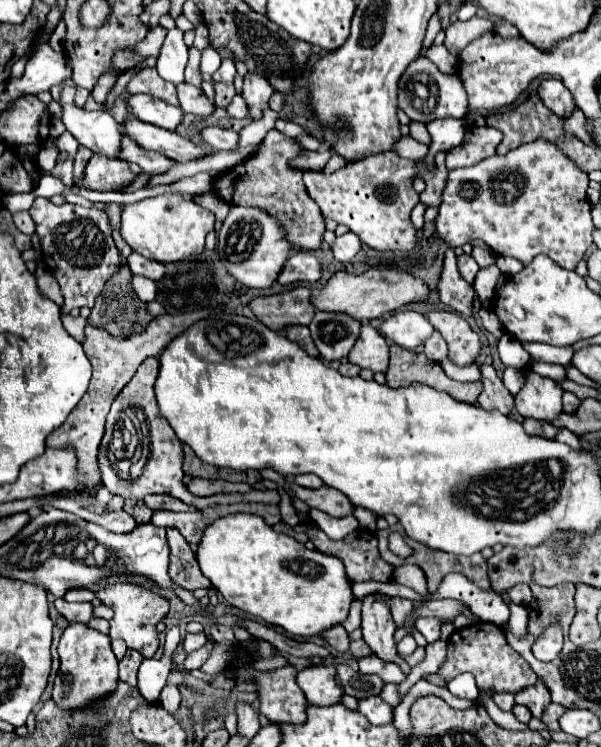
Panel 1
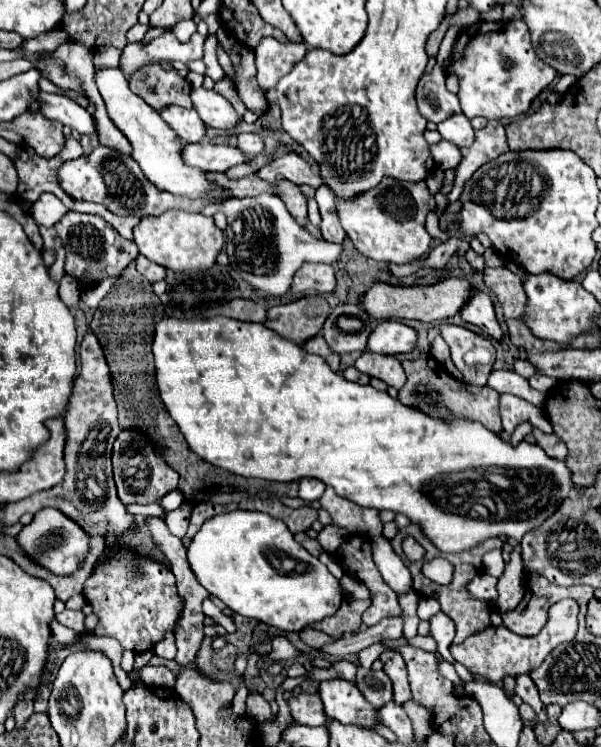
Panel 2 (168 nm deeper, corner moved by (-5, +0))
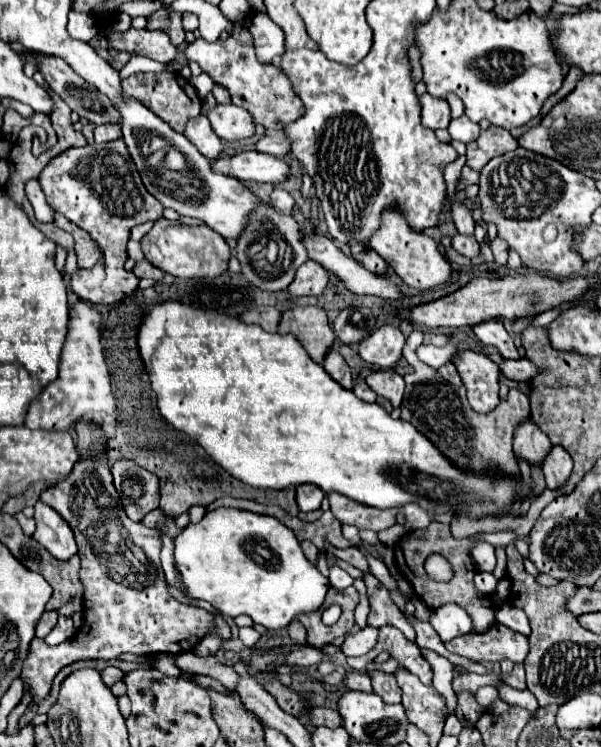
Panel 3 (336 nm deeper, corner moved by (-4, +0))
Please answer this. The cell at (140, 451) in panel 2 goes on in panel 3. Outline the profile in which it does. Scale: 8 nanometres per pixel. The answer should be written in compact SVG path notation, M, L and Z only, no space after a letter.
M117 460L111 466L113 484L121 496L123 510L131 520L141 520L159 506L159 478L133 460Z

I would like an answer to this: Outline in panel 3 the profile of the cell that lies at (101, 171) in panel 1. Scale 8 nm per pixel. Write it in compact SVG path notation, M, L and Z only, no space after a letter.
M113 140L107 144L87 144L83 148L69 148L55 156L41 172L39 184L45 192L49 206L87 230L91 238L99 244L103 258L97 266L87 270L77 270L71 278L73 292L91 304L115 304L125 294L131 294L139 278L133 272L125 272L123 264L127 260L125 248L129 240L129 230L141 222L155 222L163 216L163 204L157 202L141 182L141 176L127 152L123 140Z

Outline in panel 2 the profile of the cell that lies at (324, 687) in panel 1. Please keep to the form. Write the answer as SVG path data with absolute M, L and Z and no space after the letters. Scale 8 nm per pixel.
M328 680L320 684L320 698L326 708L326 716L330 720L338 720L342 724L356 724L374 730L380 724L376 718L376 706L372 706L356 684L348 680Z

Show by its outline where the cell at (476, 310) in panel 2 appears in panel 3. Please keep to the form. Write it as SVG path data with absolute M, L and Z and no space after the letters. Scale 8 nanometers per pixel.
M491 318L487 322L479 322L473 326L475 336L479 338L481 344L485 346L497 346L499 354L503 358L519 358L517 348L511 340L511 336L507 334L507 330L503 328L503 322L499 322L501 318Z

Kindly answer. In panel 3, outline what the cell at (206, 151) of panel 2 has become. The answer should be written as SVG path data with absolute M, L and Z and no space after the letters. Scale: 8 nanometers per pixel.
M241 152L241 154L221 154L211 162L211 168L219 174L237 178L237 180L253 180L253 182L269 182L277 184L289 176L289 166L285 160L261 154L261 152Z

